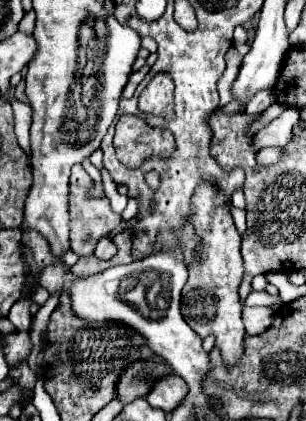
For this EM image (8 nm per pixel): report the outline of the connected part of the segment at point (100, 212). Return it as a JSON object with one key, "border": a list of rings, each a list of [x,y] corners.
{"border":[[[75,165],[71,171],[71,249],[79,257],[83,255],[93,255],[95,245],[101,237],[109,235],[115,231],[115,227],[123,225],[121,215],[113,213],[109,207],[109,199],[91,199],[89,197],[89,187],[93,185],[91,177],[81,165]]]}

